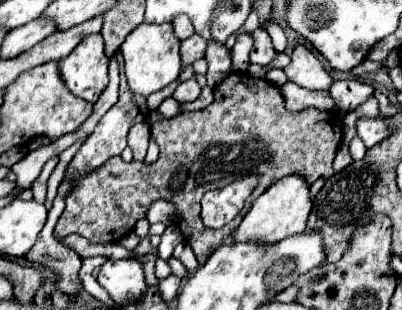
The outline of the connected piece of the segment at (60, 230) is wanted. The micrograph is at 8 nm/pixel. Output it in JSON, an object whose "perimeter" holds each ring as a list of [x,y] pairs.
{"perimeter":[[[229,72],[229,76],[215,88],[215,102],[199,112],[181,112],[179,116],[163,122],[155,122],[151,126],[151,136],[157,140],[161,154],[159,160],[151,166],[143,162],[125,162],[120,156],[107,160],[101,168],[89,172],[67,196],[67,206],[55,226],[53,236],[65,238],[69,234],[81,234],[91,244],[107,244],[121,240],[127,232],[133,230],[135,222],[141,220],[147,212],[147,208],[155,200],[167,200],[177,210],[177,224],[181,234],[185,236],[185,242],[193,248],[199,264],[203,266],[211,252],[221,246],[223,238],[233,232],[233,228],[239,226],[239,222],[231,222],[219,230],[203,230],[201,228],[201,198],[209,188],[223,188],[243,176],[255,174],[259,176],[259,184],[253,190],[253,194],[247,200],[245,210],[249,210],[251,202],[261,196],[271,184],[277,180],[299,174],[305,178],[305,182],[311,186],[319,178],[331,178],[333,176],[333,158],[337,148],[343,140],[343,122],[339,114],[323,112],[319,108],[305,108],[301,112],[289,112],[283,106],[283,96],[277,86],[263,78],[251,78],[247,72]]]}

